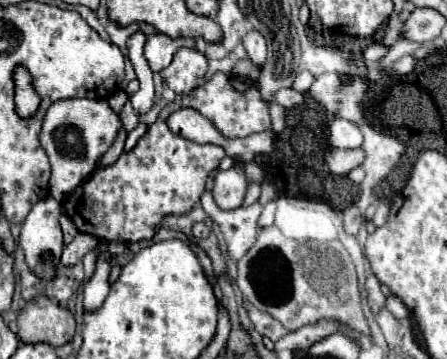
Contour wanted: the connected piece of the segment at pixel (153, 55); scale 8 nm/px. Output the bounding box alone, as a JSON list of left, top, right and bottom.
[144,32,196,72]

